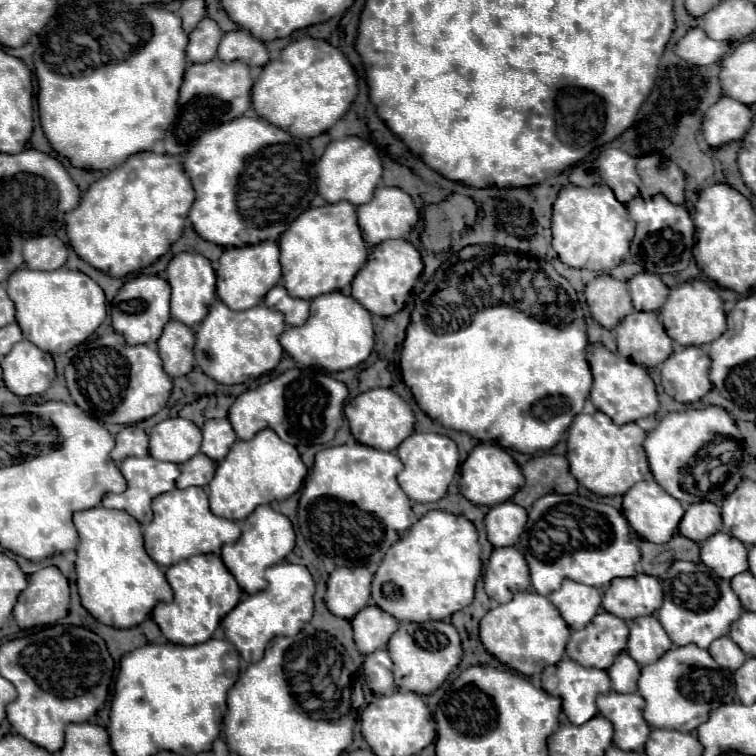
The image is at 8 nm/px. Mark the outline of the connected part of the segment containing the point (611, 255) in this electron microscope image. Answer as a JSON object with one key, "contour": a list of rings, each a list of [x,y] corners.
{"contour":[[[608,185],[594,187],[564,187],[554,201],[552,215],[552,247],[558,253],[560,261],[568,267],[590,269],[596,273],[606,273],[612,267],[620,265],[628,255],[630,241],[634,237],[632,219],[628,217],[626,207],[614,197]]]}

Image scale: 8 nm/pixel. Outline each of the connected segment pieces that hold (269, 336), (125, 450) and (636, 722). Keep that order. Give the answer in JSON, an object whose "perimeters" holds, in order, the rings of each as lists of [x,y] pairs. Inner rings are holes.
{"perimeters":[[[[220,299],[214,301],[210,313],[196,331],[194,357],[196,365],[214,381],[222,385],[246,383],[272,371],[282,359],[282,345],[278,341],[284,331],[284,315],[266,305],[256,305],[246,311],[232,311]]],[[[130,425],[116,435],[116,447],[110,453],[110,457],[116,463],[124,461],[126,457],[146,457],[146,455],[148,455],[148,435],[144,433],[144,429]]],[[[616,691],[596,699],[600,715],[614,725],[614,745],[624,751],[644,751],[650,727],[642,717],[644,699],[638,693],[622,695]]]]}

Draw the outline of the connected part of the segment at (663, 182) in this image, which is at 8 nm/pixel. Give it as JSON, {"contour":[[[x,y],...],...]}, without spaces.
{"contour":[[[644,155],[638,159],[641,179],[640,195],[644,199],[662,193],[672,203],[684,203],[684,173],[682,169],[662,155]]]}

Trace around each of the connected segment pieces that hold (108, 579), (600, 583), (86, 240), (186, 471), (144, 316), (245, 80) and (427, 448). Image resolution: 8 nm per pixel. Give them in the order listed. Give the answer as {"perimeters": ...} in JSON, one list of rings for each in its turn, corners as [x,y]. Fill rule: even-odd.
{"perimeters":[[[[100,505],[78,511],[74,515],[74,525],[80,533],[80,545],[76,549],[76,583],[82,605],[92,617],[104,625],[128,629],[148,619],[158,601],[172,601],[172,589],[162,569],[144,551],[140,523],[134,517],[126,511],[106,509]]],[[[578,493],[570,495],[561,494],[547,494],[541,497],[532,505],[528,510],[528,521],[526,529],[530,530],[534,523],[540,521],[540,519],[546,519],[546,513],[560,505],[560,503],[571,503],[579,505],[584,509],[591,509],[600,511],[608,525],[610,525],[610,531],[608,531],[608,541],[602,541],[602,547],[598,549],[584,549],[584,547],[574,547],[570,543],[562,545],[562,543],[554,543],[552,539],[544,539],[542,535],[530,535],[526,539],[526,545],[522,547],[522,553],[524,557],[528,559],[530,563],[530,573],[532,573],[532,587],[536,593],[540,595],[550,595],[552,591],[556,591],[564,579],[572,579],[572,581],[578,581],[578,583],[584,583],[584,585],[592,585],[592,587],[598,587],[602,589],[604,585],[608,585],[614,577],[634,577],[636,575],[636,563],[640,561],[640,549],[638,545],[634,543],[632,539],[632,533],[630,533],[630,525],[626,521],[626,517],[614,509],[614,507],[597,503],[584,497],[578,496]]],[[[136,153],[82,195],[80,205],[64,217],[68,244],[80,259],[112,275],[126,277],[162,257],[180,239],[196,193],[182,163],[172,155]]],[[[198,453],[184,465],[180,465],[180,477],[176,479],[178,489],[186,489],[192,485],[208,485],[216,471],[216,461],[206,457],[204,453]]],[[[136,275],[122,285],[112,301],[112,327],[126,339],[128,345],[156,343],[164,325],[170,321],[170,289],[168,281],[158,275]]],[[[212,59],[208,63],[194,63],[184,73],[180,87],[180,103],[188,103],[198,95],[212,95],[224,103],[232,103],[236,97],[250,97],[252,77],[248,65],[242,61],[224,63]]],[[[412,433],[400,443],[396,455],[404,463],[404,469],[398,475],[398,483],[404,489],[404,493],[418,503],[440,501],[446,495],[448,485],[452,483],[452,477],[456,475],[460,465],[456,443],[450,437],[438,433]]]]}

